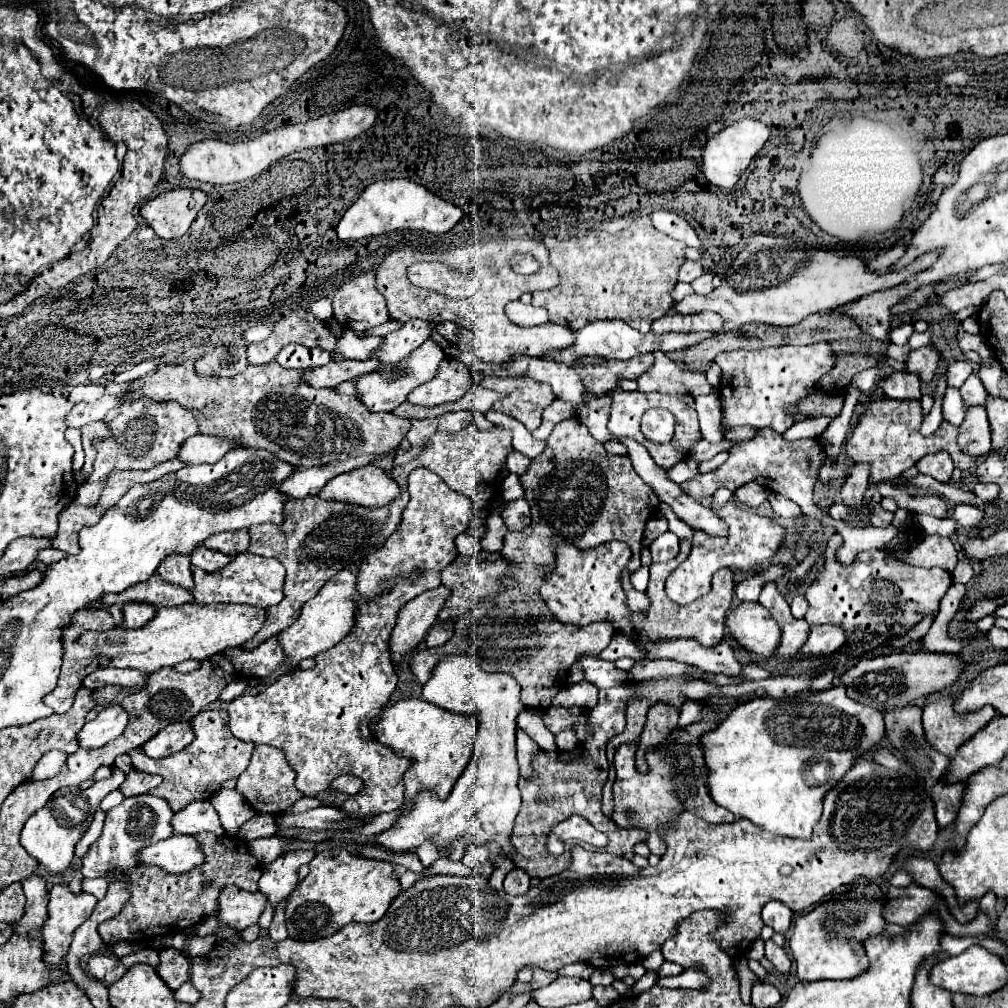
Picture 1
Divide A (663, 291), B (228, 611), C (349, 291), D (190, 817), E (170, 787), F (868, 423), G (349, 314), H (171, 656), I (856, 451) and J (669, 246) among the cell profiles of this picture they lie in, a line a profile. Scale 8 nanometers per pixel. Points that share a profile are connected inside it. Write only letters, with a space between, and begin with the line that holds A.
A J
B H
C G
D
E
F I

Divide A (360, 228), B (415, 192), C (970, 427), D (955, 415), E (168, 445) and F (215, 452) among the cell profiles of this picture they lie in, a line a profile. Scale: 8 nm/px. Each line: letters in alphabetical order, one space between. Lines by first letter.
A B
C
D
E
F

